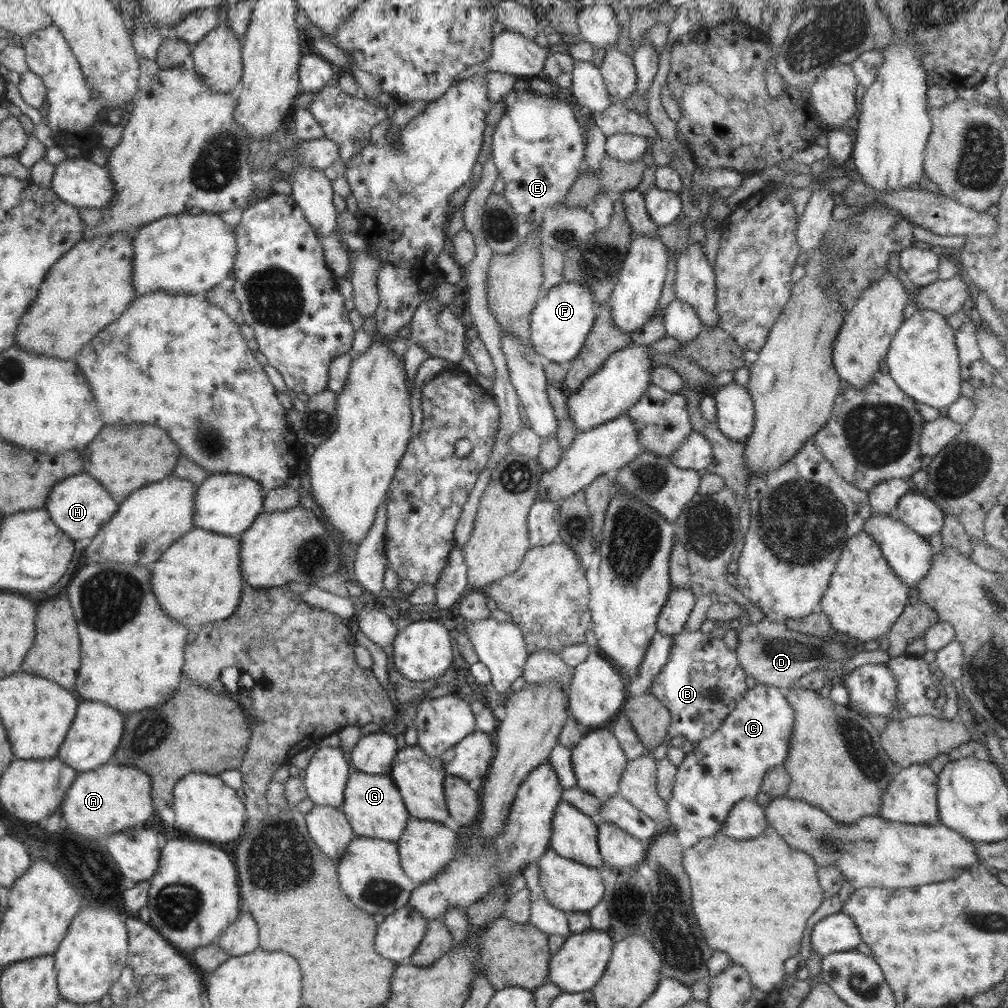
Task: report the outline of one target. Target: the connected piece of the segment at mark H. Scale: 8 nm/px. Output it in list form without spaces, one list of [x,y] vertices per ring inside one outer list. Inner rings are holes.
[[[85,472],[68,476],[58,484],[54,484],[52,490],[47,494],[45,503],[44,510],[52,517],[52,522],[75,541],[93,539],[110,518],[115,516],[116,510],[120,508],[109,492],[100,485],[100,482]]]

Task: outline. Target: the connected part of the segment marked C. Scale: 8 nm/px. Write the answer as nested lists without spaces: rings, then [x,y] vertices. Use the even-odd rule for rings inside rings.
[[[757,684],[748,689],[718,730],[697,742],[678,766],[672,798],[667,800],[669,822],[672,826],[676,826],[677,830],[690,831],[700,839],[720,833],[732,806],[742,799],[754,799],[761,791],[763,776],[768,769],[783,764],[788,754],[792,726],[793,710],[783,690],[765,684]]]

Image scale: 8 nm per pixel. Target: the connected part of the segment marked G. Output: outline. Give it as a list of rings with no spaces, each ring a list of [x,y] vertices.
[[[358,769],[352,770],[348,777],[340,809],[346,815],[356,836],[394,842],[402,836],[411,817],[389,774],[370,775]]]

